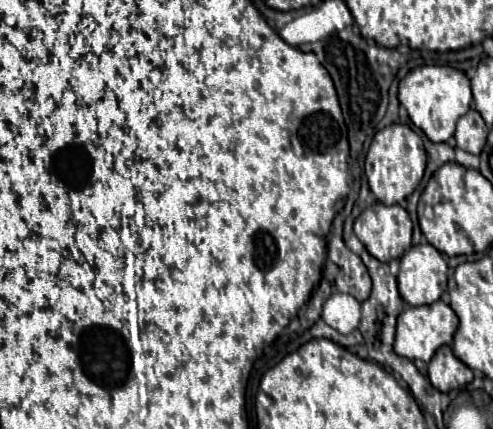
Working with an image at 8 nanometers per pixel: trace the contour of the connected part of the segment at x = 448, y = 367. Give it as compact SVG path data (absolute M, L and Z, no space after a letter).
M440 346L428 362L428 378L440 392L450 392L472 382L472 370L460 362L450 346Z

